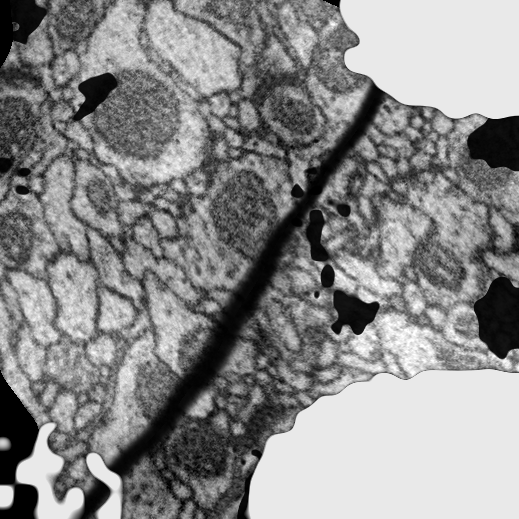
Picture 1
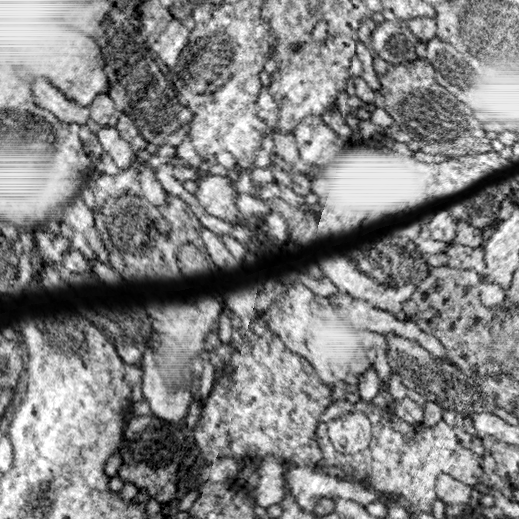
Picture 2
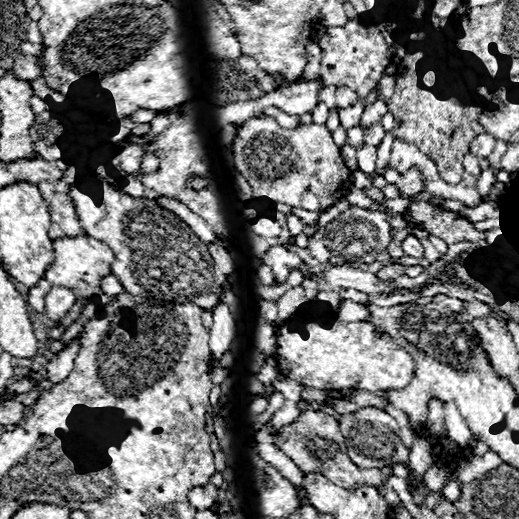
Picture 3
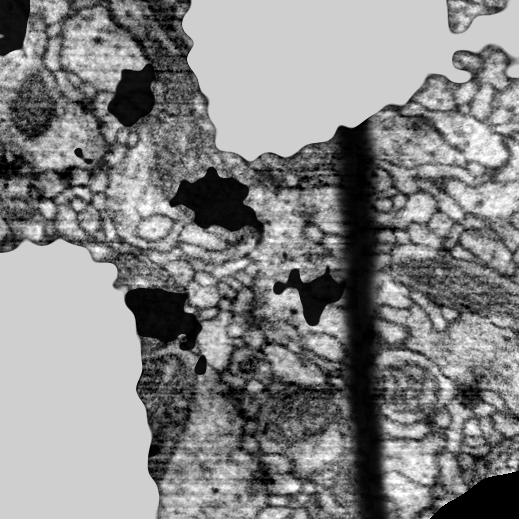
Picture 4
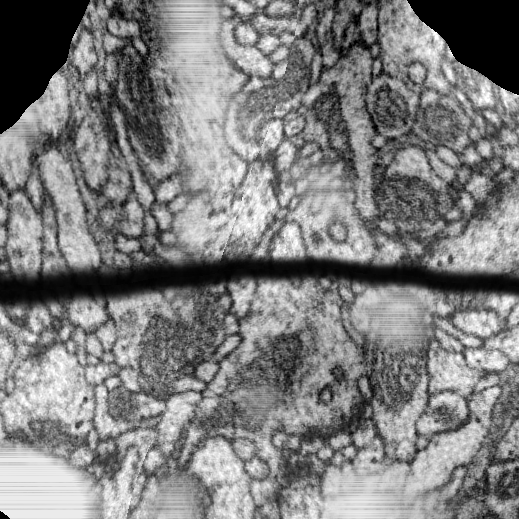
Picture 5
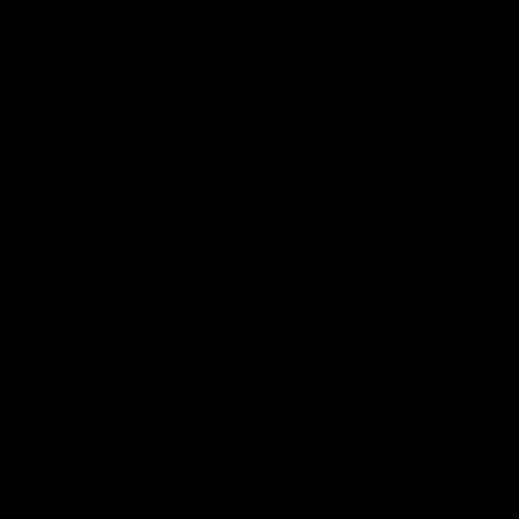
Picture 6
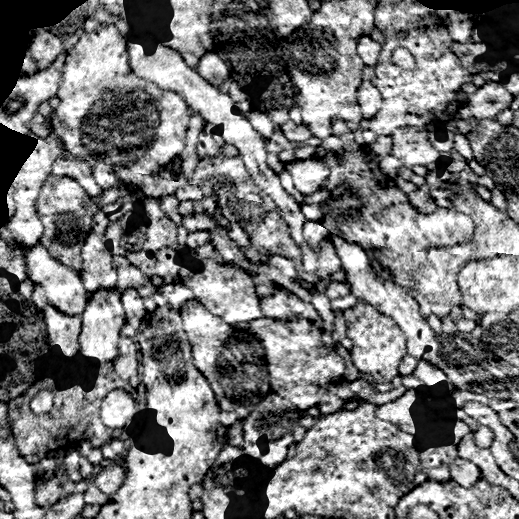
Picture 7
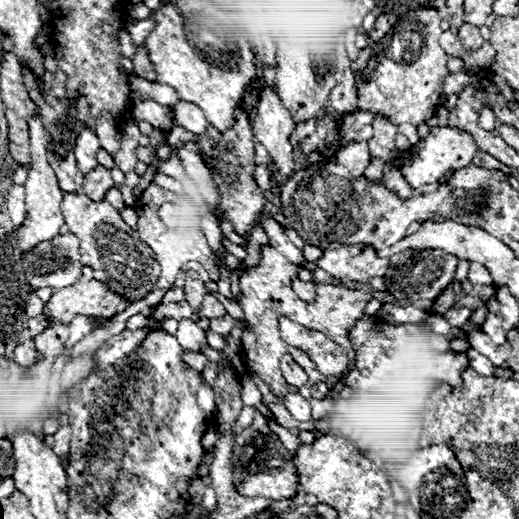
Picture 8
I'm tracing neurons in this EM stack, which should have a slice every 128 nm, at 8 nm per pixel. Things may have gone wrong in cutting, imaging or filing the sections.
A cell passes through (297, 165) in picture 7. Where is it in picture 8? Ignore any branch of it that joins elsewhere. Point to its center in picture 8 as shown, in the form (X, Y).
(330, 212)

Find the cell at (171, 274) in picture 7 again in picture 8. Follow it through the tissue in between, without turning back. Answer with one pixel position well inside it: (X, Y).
(95, 186)

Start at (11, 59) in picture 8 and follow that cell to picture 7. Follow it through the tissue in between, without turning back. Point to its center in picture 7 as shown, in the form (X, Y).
(97, 271)

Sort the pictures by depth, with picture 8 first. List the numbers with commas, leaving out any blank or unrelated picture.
8, 5, 4, 3, 1, 2, 7

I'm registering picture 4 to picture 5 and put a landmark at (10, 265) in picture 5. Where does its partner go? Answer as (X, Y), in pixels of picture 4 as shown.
(468, 112)

